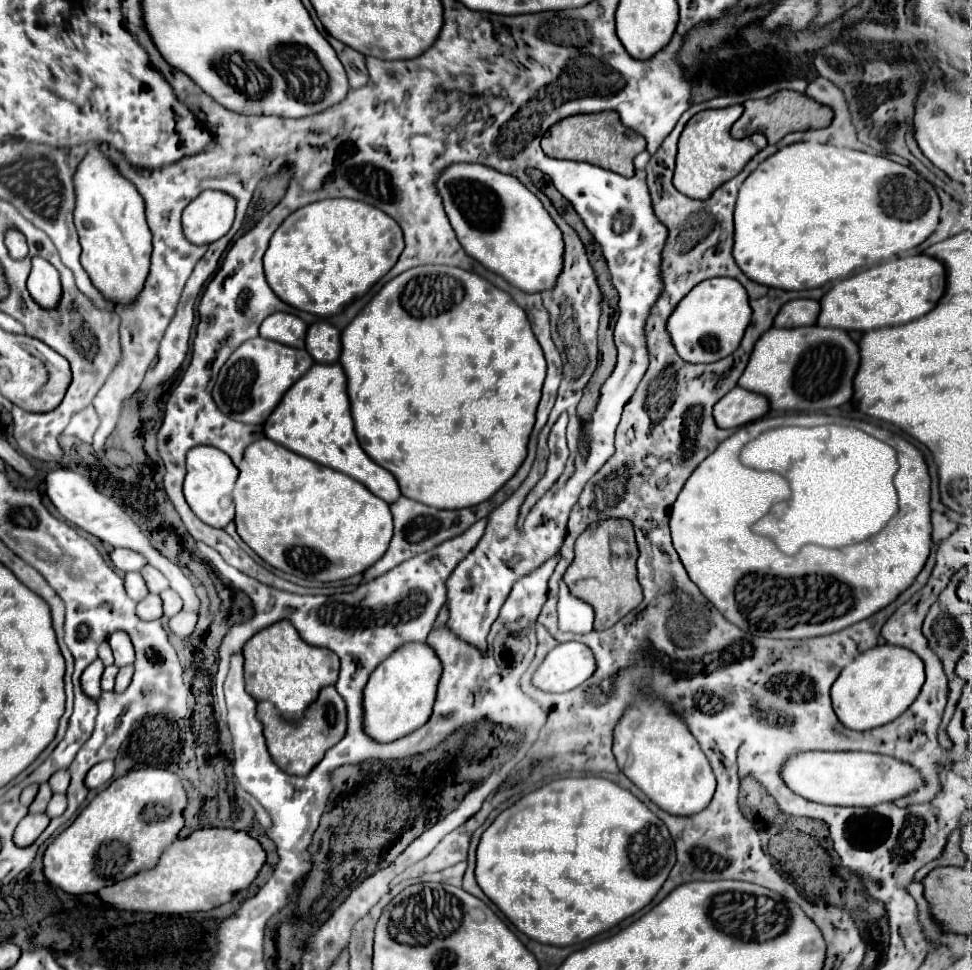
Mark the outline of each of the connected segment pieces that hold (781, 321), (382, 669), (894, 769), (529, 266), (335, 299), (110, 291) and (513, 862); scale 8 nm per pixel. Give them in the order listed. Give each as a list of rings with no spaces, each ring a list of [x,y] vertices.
[[[791,300],[781,306],[779,314],[773,320],[775,328],[793,328],[793,326],[811,326],[817,320],[819,314],[819,302],[817,300]]]
[[[419,642],[403,646],[403,650],[381,662],[369,676],[369,682],[363,692],[365,734],[379,744],[389,744],[421,728],[431,716],[439,676],[441,676],[441,662],[437,654],[427,644]]]
[[[799,752],[783,762],[779,776],[797,796],[833,806],[875,806],[877,802],[893,802],[917,790],[921,784],[921,776],[913,766],[869,752]]]
[[[483,164],[447,166],[435,184],[463,250],[525,292],[543,292],[561,272],[563,238],[541,200],[515,176]]]
[[[347,198],[321,200],[295,210],[283,220],[263,256],[265,278],[271,290],[289,306],[321,318],[329,318],[351,304],[355,298],[365,296],[371,286],[395,266],[403,246],[403,232],[399,224],[379,208]]]
[[[89,152],[81,160],[75,174],[75,194],[75,226],[83,248],[81,266],[109,302],[129,306],[137,300],[149,274],[151,230],[145,222],[143,198],[99,152]]]
[[[559,778],[503,810],[483,832],[477,846],[475,880],[507,920],[541,944],[581,944],[645,908],[675,864],[667,826],[629,790],[597,778]]]

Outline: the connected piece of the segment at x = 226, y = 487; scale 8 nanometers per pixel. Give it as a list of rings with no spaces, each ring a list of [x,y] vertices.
[[[195,446],[186,455],[186,475],[183,494],[189,508],[199,520],[213,528],[225,528],[235,517],[235,506],[231,494],[239,470],[233,466],[231,458],[213,446]]]

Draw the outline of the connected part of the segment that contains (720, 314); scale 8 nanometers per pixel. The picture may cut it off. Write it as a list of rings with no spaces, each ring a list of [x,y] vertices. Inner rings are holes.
[[[713,278],[697,284],[671,312],[667,332],[677,354],[691,364],[711,364],[733,354],[751,322],[751,306],[745,288],[733,278]]]

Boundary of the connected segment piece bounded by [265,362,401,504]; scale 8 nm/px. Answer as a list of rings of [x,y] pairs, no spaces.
[[[337,362],[313,364],[309,368],[309,374],[305,374],[285,392],[285,398],[265,422],[265,436],[295,454],[301,454],[313,462],[319,462],[355,478],[387,504],[395,502],[401,496],[399,484],[393,474],[375,464],[359,446],[353,430],[353,418],[349,414],[345,374]]]

